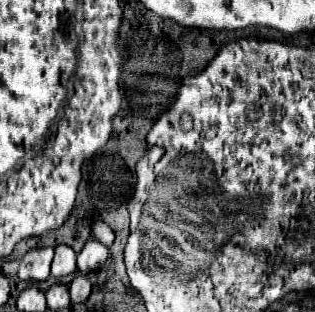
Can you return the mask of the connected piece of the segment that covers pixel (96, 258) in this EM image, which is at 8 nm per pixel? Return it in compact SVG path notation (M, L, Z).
M92 239L84 245L84 249L78 255L78 271L82 275L88 275L90 271L102 267L108 259L108 247L104 247L100 241Z

